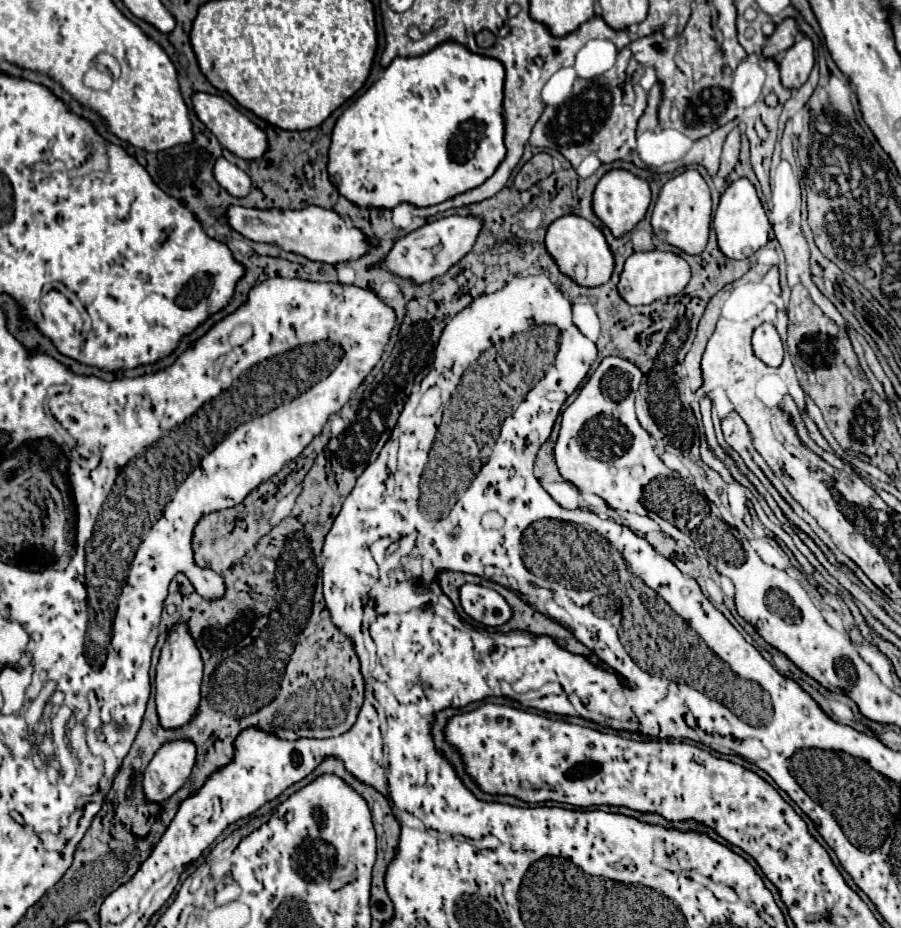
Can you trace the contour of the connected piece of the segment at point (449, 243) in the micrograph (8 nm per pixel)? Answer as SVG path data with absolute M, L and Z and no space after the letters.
M447 216L447 218L439 218L435 222L429 222L413 232L409 232L407 236L399 238L393 242L393 248L389 250L389 254L381 260L379 266L387 268L387 272L399 276L399 278L409 278L415 284L425 284L431 282L433 278L445 274L453 264L457 264L475 244L477 234L481 230L481 220L475 216Z

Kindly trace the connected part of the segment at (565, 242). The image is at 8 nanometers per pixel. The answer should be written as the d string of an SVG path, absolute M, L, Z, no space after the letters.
M563 216L559 220L555 220L549 228L547 228L547 236L545 236L545 248L551 254L551 258L555 260L555 264L559 266L561 274L565 274L567 278L571 278L573 282L577 282L579 286L585 288L593 288L593 286L601 286L611 278L613 272L613 254L605 242L605 236L601 234L599 228L595 228L589 220L579 218L579 216Z

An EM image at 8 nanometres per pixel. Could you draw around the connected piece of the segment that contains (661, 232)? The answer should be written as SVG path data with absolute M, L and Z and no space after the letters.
M685 170L683 174L665 182L653 206L651 226L653 226L653 234L659 240L679 248L685 254L697 256L703 252L711 228L711 192L697 170Z

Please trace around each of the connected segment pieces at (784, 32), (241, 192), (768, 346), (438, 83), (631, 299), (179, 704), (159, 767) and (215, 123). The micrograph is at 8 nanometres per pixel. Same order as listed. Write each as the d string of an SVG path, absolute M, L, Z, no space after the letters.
M787 18L781 24L777 24L775 32L767 38L763 46L763 58L775 58L787 48L791 48L795 42L795 34L797 34L797 26L793 18Z
M219 158L215 164L215 180L231 194L231 196L247 196L251 190L251 178L239 170L235 164L227 162L225 158Z
M765 322L759 328L755 328L755 332L753 332L753 354L761 362L765 362L767 366L773 366L773 368L781 366L785 350L783 350L781 338L779 338L773 324Z
M443 42L423 56L395 58L385 68L383 76L377 82L373 82L349 108L345 108L345 112L335 122L335 132L331 136L329 162L327 162L327 172L329 172L331 182L337 186L339 194L343 198L347 198L349 202L353 202L355 206L359 206L359 208L385 208L385 210L393 210L397 204L403 204L403 202L413 204L417 208L425 208L425 206L441 204L457 194L463 194L471 188L481 186L497 170L497 166L505 158L505 144L503 144L505 124L503 124L503 106L501 106L503 80L505 80L505 68L503 68L503 64L499 64L499 60L467 52L467 48L463 48L461 44L455 44L455 42Z
M659 250L637 252L627 258L619 284L617 284L617 292L627 304L643 306L643 304L651 304L659 298L669 298L669 296L679 294L687 286L689 278L691 278L689 264L681 256L677 256L673 252L659 252Z
M185 622L173 624L169 636L161 648L157 672L155 672L155 690L157 690L157 712L163 728L177 728L191 720L191 712L199 708L199 688L203 678L203 660L195 646L195 640Z
M191 740L165 742L149 762L143 790L149 802L163 802L173 796L189 778L195 764L195 744Z
M195 92L193 94L193 110L197 118L217 136L217 140L233 154L245 160L255 160L267 152L267 136L263 136L263 130L259 130L247 116L243 116L237 108L233 108L223 96L213 96L205 92Z

